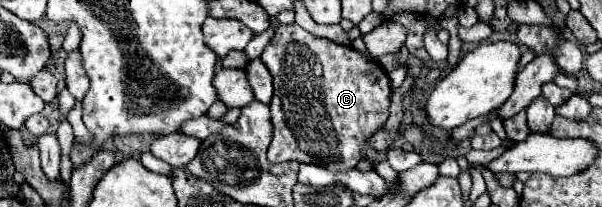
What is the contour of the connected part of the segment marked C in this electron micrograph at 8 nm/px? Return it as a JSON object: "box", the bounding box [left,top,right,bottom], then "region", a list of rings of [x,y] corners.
{"box":[262,23,390,171],"region":[[[296,23],[280,25],[274,39],[262,53],[264,65],[274,77],[274,97],[270,101],[272,113],[272,143],[268,147],[270,163],[298,161],[328,167],[330,171],[348,171],[362,159],[374,163],[376,151],[368,145],[368,137],[382,129],[388,119],[390,107],[390,79],[388,73],[370,61],[360,51],[318,39],[312,33],[300,29]]]}

